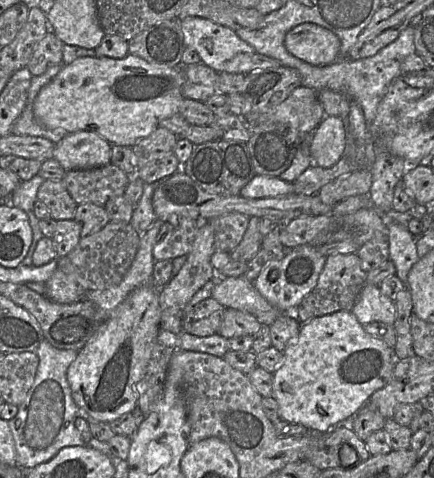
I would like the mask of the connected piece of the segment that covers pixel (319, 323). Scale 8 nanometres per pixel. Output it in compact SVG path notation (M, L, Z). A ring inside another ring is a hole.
M338 311L302 323L296 338L283 352L283 360L273 373L273 397L282 420L304 425L311 432L326 433L348 423L370 396L391 379L396 358L384 341L365 332L352 311Z

